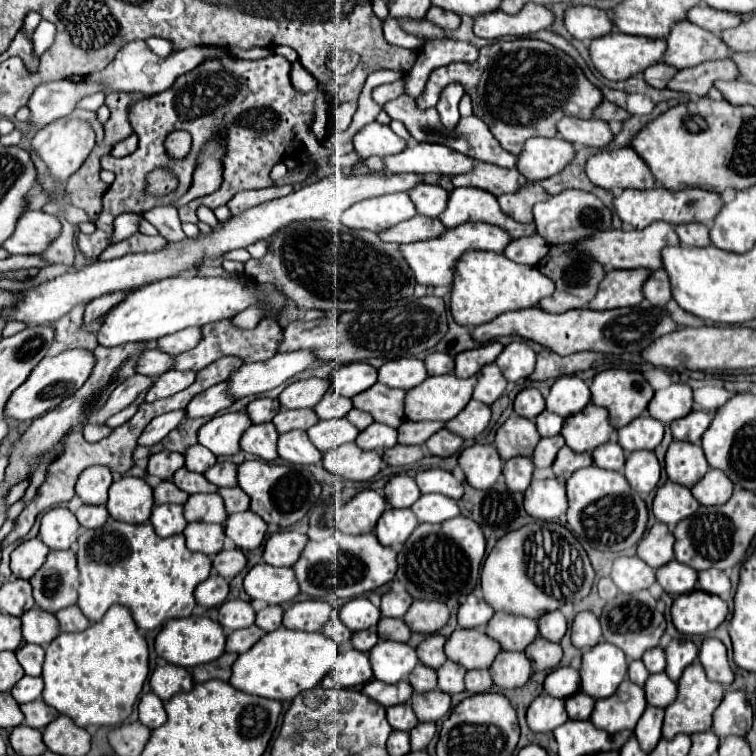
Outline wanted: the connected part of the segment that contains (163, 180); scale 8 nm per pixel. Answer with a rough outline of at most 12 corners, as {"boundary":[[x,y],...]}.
{"boundary":[[167,170],[147,176],[151,194],[167,194],[177,188],[177,178]]}

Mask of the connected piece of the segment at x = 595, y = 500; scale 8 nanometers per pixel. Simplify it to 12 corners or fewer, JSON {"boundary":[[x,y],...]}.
{"boundary":[[623,472],[567,480],[579,542],[621,552],[647,528],[647,506]]}

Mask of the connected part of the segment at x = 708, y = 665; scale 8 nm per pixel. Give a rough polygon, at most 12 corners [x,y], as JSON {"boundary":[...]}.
{"boundary":[[705,638],[697,660],[709,680],[733,682],[727,648],[717,638]]}

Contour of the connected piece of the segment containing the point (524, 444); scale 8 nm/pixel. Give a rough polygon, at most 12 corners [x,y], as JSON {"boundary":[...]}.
{"boundary":[[511,416],[495,436],[503,460],[531,456],[535,422]]}

